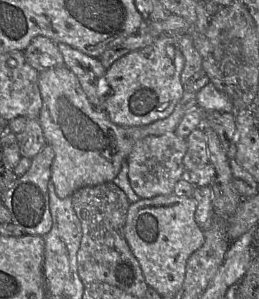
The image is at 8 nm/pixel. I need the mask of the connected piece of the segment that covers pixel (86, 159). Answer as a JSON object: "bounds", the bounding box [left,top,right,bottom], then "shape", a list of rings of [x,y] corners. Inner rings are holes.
{"bounds":[37,66,198,199],"shape":[[[66,66],[39,72],[38,82],[42,108],[37,119],[47,144],[54,149],[50,180],[62,199],[71,197],[84,186],[112,182],[137,141],[175,132],[183,116],[198,106],[196,93],[186,90],[168,117],[145,126],[124,127],[113,123],[105,111],[92,105],[77,76]]]}

